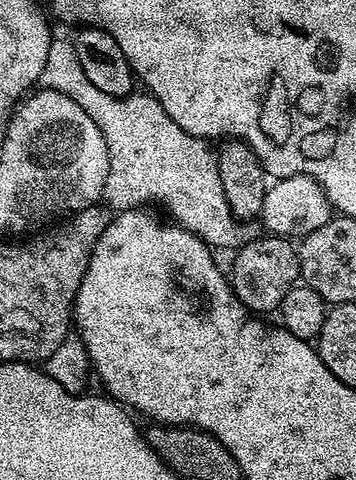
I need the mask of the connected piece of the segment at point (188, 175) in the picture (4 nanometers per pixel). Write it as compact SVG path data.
M53 38L49 42L46 67L38 83L41 88L56 90L74 99L100 129L109 155L109 173L103 194L111 208L123 211L139 208L145 204L144 201L156 200L169 207L177 224L183 225L214 249L220 247L235 251L246 243L256 241L263 234L263 226L257 220L239 220L231 211L220 179L217 154L208 149L209 142L179 127L152 94L138 91L126 97L118 97L99 90L87 78L73 40Z

